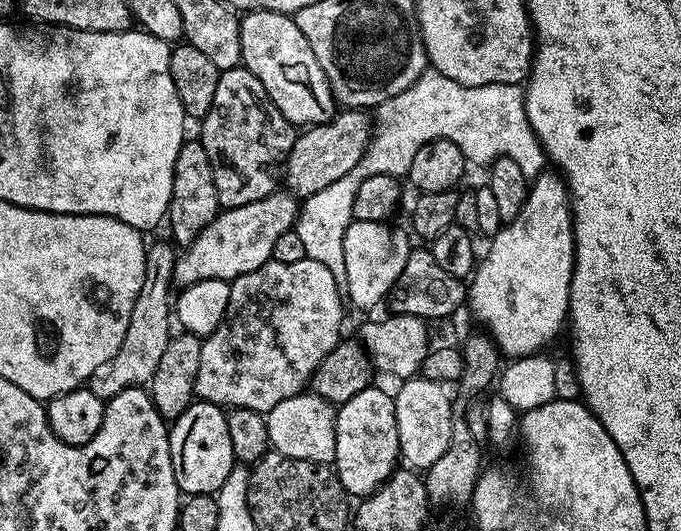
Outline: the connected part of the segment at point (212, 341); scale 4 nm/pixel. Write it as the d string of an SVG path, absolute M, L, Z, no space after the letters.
M306 259L302 262L278 262L277 260L267 260L258 270L250 270L250 274L242 274L230 283L229 305L226 306L225 316L220 325L212 333L203 337L202 340L202 362L198 362L198 378L196 379L196 396L199 399L218 404L221 408L245 408L259 413L267 414L272 407L291 399L292 396L303 393L309 387L314 370L334 350L334 346L340 343L344 328L344 308L345 301L342 299L342 290L334 282L334 274L322 266L322 262L314 262Z

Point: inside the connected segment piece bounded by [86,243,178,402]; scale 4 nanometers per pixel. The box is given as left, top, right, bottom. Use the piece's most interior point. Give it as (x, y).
(147, 336)

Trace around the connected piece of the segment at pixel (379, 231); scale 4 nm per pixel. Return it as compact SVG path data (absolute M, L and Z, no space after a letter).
M353 220L346 230L346 300L351 307L352 304L356 308L376 308L379 304L383 305L394 282L398 282L398 274L402 274L403 268L406 267L406 258L412 253L414 244L413 241L408 241L407 231L404 233L394 225L395 223L383 220Z

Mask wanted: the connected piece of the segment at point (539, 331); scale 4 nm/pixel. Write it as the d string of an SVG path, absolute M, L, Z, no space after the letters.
M545 170L531 181L528 197L522 206L522 210L518 214L518 218L514 218L514 222L503 225L498 235L491 237L488 248L488 257L479 261L478 267L475 269L474 275L470 280L470 287L466 292L466 300L470 305L472 304L472 312L481 320L483 327L486 329L489 336L495 340L501 353L508 358L532 358L535 357L536 351L539 348L544 348L556 335L560 332L560 327L565 327L568 319L568 299L570 298L570 282L572 281L572 271L576 265L576 247L574 246L574 234L572 233L572 205L568 198L567 183L559 171Z

